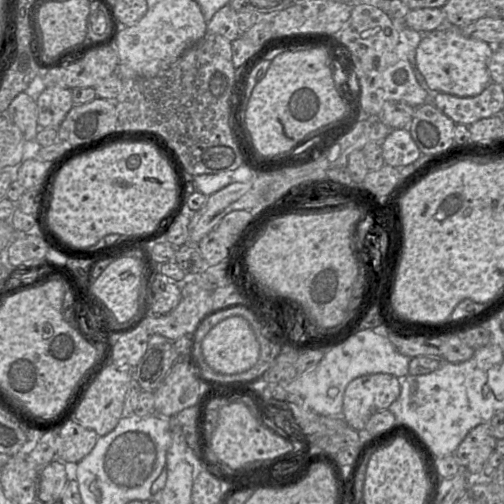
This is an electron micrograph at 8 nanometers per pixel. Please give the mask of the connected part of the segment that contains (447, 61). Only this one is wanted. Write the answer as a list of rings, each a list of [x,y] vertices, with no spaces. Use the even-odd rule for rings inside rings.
[[[445,20],[437,30],[423,33],[416,49],[415,63],[429,89],[460,97],[476,96],[492,82],[488,65],[495,46],[464,36],[459,28],[462,27],[453,27]]]

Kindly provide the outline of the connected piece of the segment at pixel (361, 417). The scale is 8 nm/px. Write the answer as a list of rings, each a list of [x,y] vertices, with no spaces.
[[[387,373],[362,375],[346,387],[342,415],[355,430],[363,430],[377,412],[388,409],[399,397],[401,379]]]

